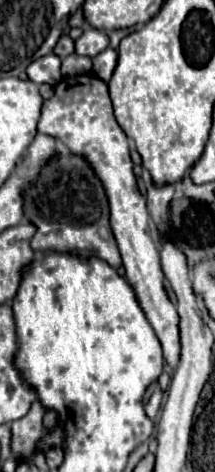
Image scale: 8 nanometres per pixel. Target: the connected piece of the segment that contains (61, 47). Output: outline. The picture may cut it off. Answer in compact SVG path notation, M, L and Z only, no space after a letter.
M62 35L62 37L58 39L56 47L54 47L54 53L56 53L58 57L66 57L66 55L74 53L74 41L72 41L68 35Z

